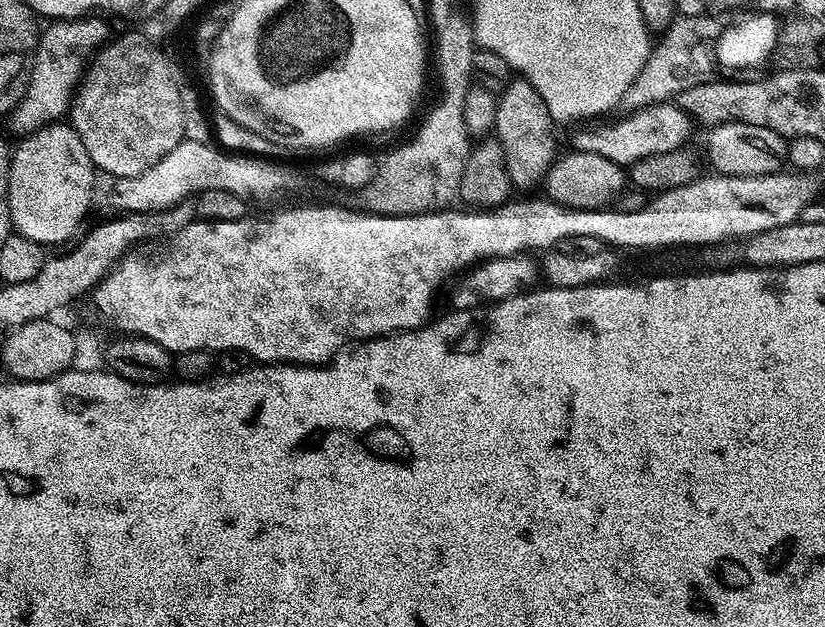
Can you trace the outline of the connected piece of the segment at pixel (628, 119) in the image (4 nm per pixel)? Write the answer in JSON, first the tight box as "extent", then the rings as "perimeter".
{"extent":[574,103,694,166],"perimeter":[[[679,103],[655,104],[649,108],[640,108],[619,117],[613,124],[604,124],[601,128],[588,128],[580,133],[574,144],[575,151],[598,154],[602,158],[610,158],[610,162],[621,166],[637,164],[642,158],[650,158],[654,154],[666,154],[670,150],[678,150],[689,143],[694,121],[682,111]]]}

